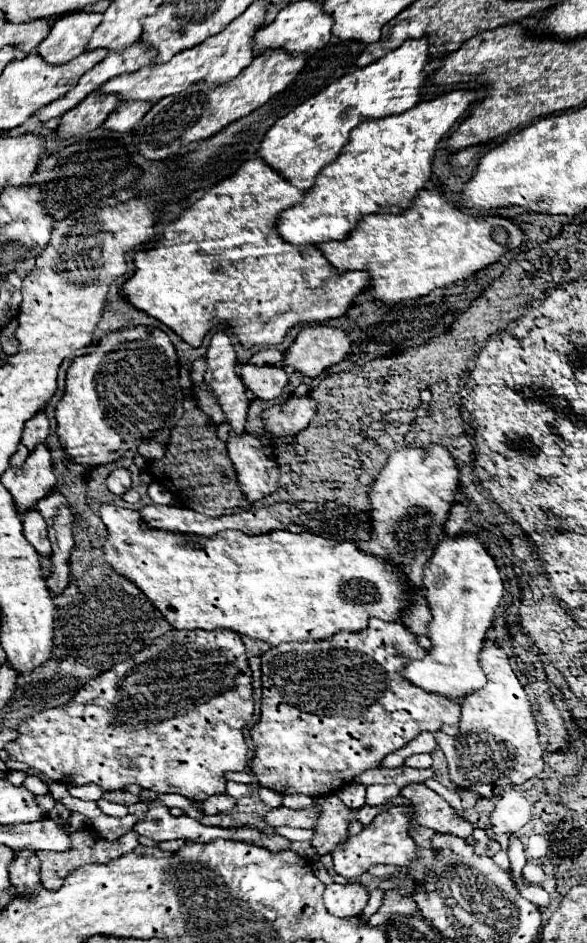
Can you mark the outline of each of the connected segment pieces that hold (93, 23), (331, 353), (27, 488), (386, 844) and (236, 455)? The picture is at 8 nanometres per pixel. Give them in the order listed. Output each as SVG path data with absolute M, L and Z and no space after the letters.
M69 13L55 21L51 33L37 47L37 53L49 65L63 65L85 53L91 33L101 25L101 13Z
M313 325L313 327L303 327L301 333L297 335L297 339L293 341L293 345L285 351L285 359L283 365L293 367L297 373L305 375L305 377L319 377L327 367L339 363L345 359L345 355L349 353L349 337L345 333L341 333L341 329L333 329L329 325Z
M39 445L33 453L29 453L25 465L7 469L1 481L13 495L13 503L19 513L37 509L37 501L47 497L55 487L55 473L47 445Z
M391 807L389 811L377 815L377 821L367 825L357 835L347 835L345 843L331 851L335 873L355 879L369 871L369 867L377 863L391 863L391 865L409 865L417 855L417 845L409 837L409 827L415 823L413 819L413 807Z
M229 433L227 451L247 501L255 503L277 491L279 467L275 459L269 457L269 449L265 449L259 437L249 433L237 437L235 433Z

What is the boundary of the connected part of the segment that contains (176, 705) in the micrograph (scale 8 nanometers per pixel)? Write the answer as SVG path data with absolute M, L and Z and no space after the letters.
M213 629L213 631L169 631L167 635L159 637L153 645L147 649L141 649L133 657L117 663L113 669L101 673L97 679L87 681L83 687L75 691L75 695L63 703L61 707L49 707L35 711L29 719L25 719L19 725L19 737L5 745L5 751L13 761L27 763L29 767L45 773L49 779L65 785L99 785L103 791L115 791L123 789L125 785L137 783L143 789L159 791L159 793L177 793L193 801L205 801L211 795L225 795L225 773L227 771L243 771L247 765L247 745L243 739L243 727L253 717L255 705L253 705L253 685L251 685L251 669L247 661L245 645L239 637L239 633L233 633L231 629Z

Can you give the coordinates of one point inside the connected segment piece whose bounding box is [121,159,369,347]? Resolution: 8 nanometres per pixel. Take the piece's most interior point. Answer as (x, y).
(243, 276)

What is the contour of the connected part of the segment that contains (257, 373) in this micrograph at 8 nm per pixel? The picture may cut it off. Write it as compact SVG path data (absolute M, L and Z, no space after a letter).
M241 365L239 377L243 379L243 385L261 401L271 401L283 393L283 387L287 385L289 377L283 367L271 367L271 365Z

